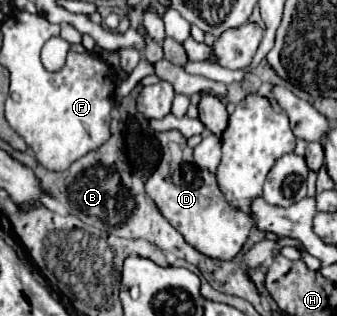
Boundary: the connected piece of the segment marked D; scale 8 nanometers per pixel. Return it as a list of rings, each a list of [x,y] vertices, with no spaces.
[[[179,130],[151,134],[159,140],[161,162],[151,174],[151,178],[145,182],[147,196],[157,204],[161,214],[171,222],[175,230],[183,234],[183,238],[193,248],[197,248],[209,258],[233,260],[241,252],[249,230],[253,228],[251,218],[245,212],[235,210],[221,196],[215,176],[195,164],[193,150],[187,146],[187,140]]]

